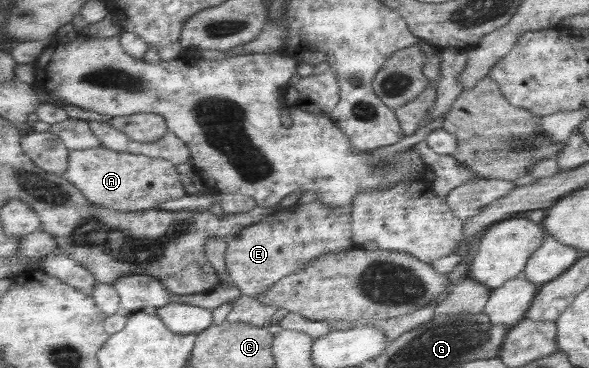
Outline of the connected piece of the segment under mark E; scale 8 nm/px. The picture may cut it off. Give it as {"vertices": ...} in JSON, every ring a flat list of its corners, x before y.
{"vertices":[[319,200,281,208,272,216,254,222,228,242,225,255,227,271,242,295,256,299,274,283,305,267,312,259,356,246,352,226,352,209,327,206]]}

